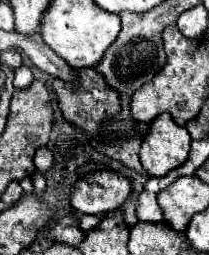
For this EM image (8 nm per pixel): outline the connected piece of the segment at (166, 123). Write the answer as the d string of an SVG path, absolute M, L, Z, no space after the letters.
M162 113L150 123L150 133L142 139L140 161L148 175L164 177L186 163L188 151L190 135L186 127L176 125L170 113Z

